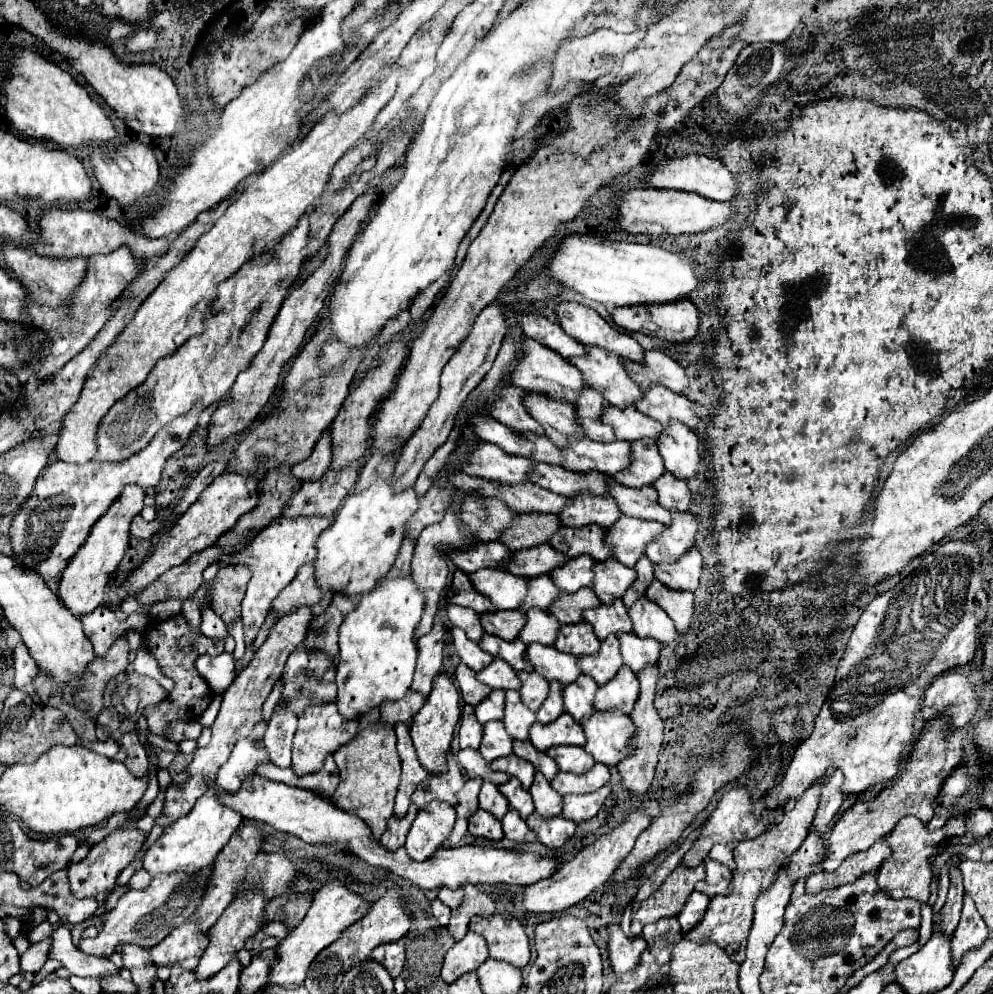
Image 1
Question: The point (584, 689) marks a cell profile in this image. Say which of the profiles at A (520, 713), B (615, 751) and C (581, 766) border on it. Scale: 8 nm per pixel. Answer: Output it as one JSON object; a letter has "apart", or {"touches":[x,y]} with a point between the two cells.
{"A":"apart","B":{"touches":[587,717]},"C":"apart"}

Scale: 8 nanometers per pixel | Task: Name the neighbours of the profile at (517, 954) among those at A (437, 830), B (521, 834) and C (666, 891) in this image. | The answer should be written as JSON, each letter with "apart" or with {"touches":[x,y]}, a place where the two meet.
{"A":"apart","B":"apart","C":"apart"}

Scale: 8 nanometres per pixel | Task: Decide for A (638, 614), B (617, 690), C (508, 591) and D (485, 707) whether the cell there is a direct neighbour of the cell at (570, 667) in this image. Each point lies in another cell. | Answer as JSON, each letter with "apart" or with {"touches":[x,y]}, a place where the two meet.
{"A":"apart","B":"apart","C":"apart","D":"apart"}

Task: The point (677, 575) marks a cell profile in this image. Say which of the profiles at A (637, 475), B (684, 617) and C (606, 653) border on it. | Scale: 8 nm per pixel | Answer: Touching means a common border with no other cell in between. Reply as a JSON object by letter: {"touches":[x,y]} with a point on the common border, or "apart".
{"A":"apart","B":{"touches":[669,588]},"C":"apart"}

